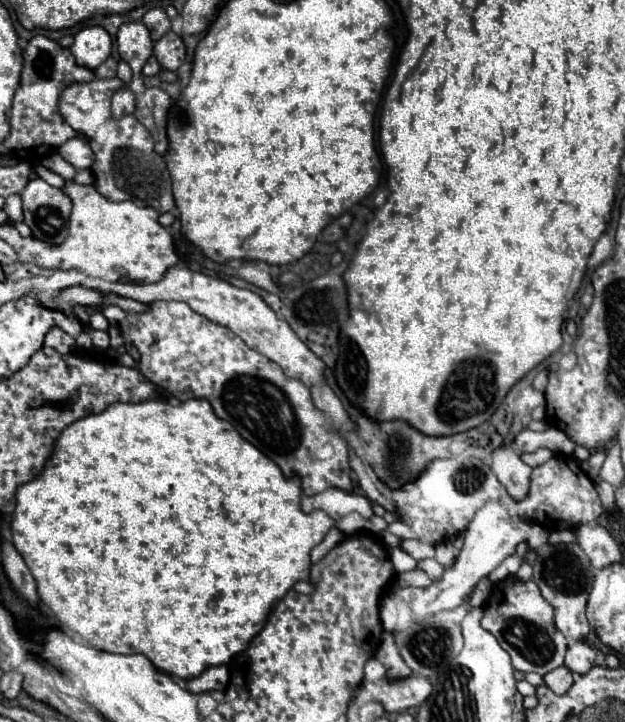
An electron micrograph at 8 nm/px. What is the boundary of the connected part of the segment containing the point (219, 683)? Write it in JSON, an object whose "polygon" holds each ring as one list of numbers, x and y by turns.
{"polygon":[[216,665,206,669,202,675,192,677,188,681,188,689,194,693,204,693,204,691,224,691,228,685,228,667,226,665]]}

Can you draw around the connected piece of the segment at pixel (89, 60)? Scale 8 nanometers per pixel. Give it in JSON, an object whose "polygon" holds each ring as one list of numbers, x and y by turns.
{"polygon":[[90,25,76,33,70,49,72,49,78,65,96,69,111,55,112,37,104,27]]}

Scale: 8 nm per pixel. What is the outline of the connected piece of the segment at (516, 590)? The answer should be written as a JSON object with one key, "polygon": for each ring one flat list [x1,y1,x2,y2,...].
{"polygon":[[512,579,500,583,484,603,484,617,480,623,512,657,512,665,516,671,536,671,540,675,546,675,552,669,564,665,566,637,554,625,554,609,542,597,538,585,532,579]]}

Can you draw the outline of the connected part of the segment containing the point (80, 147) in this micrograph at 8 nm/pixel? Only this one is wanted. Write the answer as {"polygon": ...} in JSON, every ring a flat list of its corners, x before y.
{"polygon":[[72,137,70,141,62,143,62,145,58,147,58,153,60,153,70,165,74,165,76,169,86,169,86,167,90,167,90,165,92,165,92,159,94,159,90,145,84,143,84,141,78,139,78,137]]}

